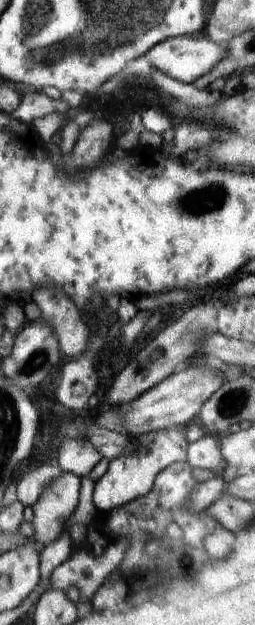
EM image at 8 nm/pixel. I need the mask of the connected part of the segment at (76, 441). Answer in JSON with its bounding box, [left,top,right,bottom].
[58,438,103,477]

